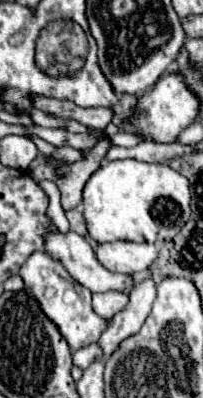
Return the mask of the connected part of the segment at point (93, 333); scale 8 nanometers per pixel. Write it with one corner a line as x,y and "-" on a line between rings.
35,251
31,257
23,263
19,269
19,275
25,283
25,291
29,297
33,297
43,313
57,325
65,341
69,343
71,351
77,351
81,347
87,347
99,339
103,329
107,327
107,321
101,319
93,309
91,309
91,291
79,285
67,269
63,269
63,263
55,261
47,251

